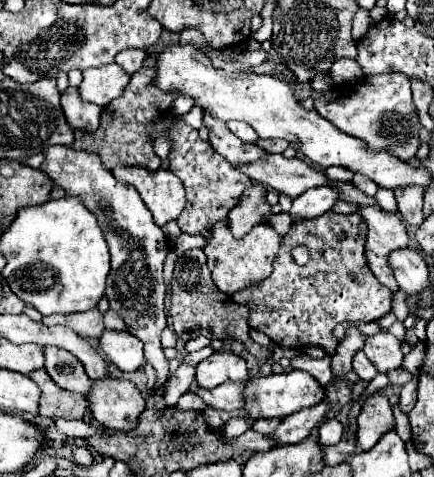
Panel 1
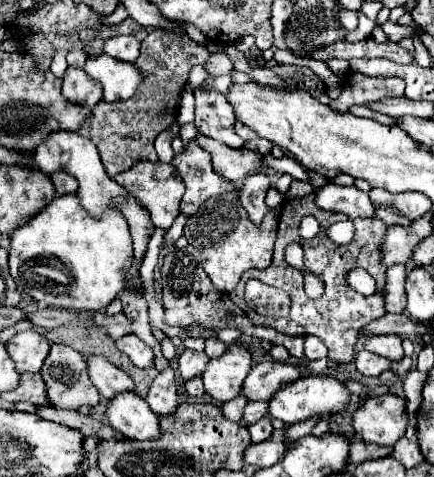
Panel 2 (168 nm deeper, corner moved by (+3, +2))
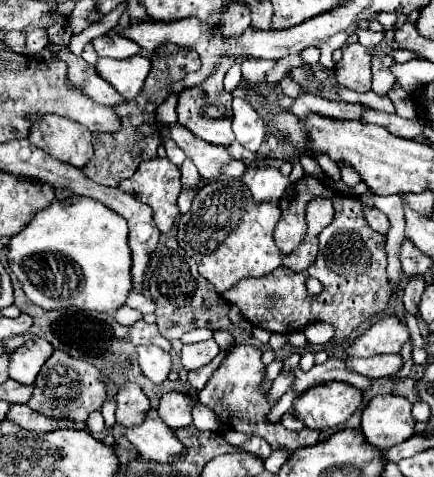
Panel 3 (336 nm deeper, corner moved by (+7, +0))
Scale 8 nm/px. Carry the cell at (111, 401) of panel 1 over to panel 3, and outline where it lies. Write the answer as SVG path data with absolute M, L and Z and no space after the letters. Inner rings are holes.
M144 417L140 425L126 429L126 439L138 449L142 459L148 461L176 461L184 453L184 445L178 441L174 431L160 421L160 417Z

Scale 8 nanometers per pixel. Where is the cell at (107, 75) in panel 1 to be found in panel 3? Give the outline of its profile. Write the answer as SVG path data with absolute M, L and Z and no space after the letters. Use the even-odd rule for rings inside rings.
M134 55L128 59L98 59L96 71L108 81L126 101L134 99L144 85L150 71L150 59L146 55Z

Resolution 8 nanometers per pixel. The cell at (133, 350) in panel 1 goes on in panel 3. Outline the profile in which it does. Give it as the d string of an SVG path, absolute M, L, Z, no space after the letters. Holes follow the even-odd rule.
M140 345L136 349L138 349L138 363L140 363L142 373L150 381L162 383L170 373L170 365L172 365L170 353L164 353L152 345Z

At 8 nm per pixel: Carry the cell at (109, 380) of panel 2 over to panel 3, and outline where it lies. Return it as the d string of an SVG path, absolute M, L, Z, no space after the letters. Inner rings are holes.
M136 383L118 385L114 401L116 401L116 421L122 423L124 427L138 425L150 409L148 397Z

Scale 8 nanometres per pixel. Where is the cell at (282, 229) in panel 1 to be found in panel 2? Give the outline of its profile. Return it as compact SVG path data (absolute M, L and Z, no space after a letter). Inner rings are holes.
M254 173L244 179L244 185L240 189L240 201L254 223L260 223L262 217L270 211L264 203L264 197L266 197L266 191L270 189L270 185L272 185L272 181L264 173Z

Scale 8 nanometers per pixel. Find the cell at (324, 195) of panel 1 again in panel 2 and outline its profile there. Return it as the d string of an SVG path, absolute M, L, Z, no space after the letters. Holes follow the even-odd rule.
M328 183L326 187L316 189L316 205L320 209L344 213L350 219L356 219L356 217L372 219L374 211L376 211L376 207L372 205L368 193L356 189L354 185L340 187L340 185Z

